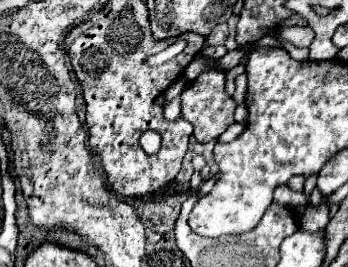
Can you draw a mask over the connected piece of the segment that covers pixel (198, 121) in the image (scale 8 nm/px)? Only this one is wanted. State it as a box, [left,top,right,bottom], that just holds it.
[182,65,236,143]

